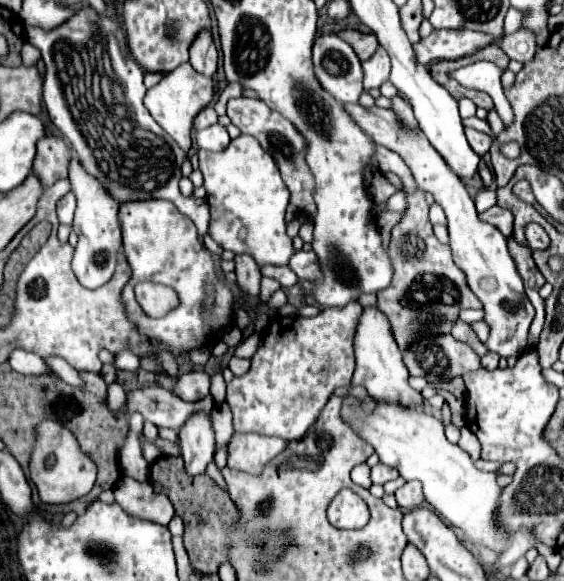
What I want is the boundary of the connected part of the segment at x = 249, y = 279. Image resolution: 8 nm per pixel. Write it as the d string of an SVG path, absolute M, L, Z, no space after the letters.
M236 255L234 257L236 263L236 275L238 275L238 285L244 293L248 295L258 295L260 293L260 269L256 265L256 261L250 255Z

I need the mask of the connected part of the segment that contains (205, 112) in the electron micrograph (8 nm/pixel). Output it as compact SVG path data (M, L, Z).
M208 105L208 107L204 107L204 109L196 115L196 119L194 119L194 129L196 129L196 131L200 131L200 129L204 129L204 127L214 125L216 121L218 121L218 115L216 115L214 107L212 107L212 105Z

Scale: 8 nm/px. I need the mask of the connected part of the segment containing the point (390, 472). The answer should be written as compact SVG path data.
M378 463L376 467L372 467L372 483L374 483L374 485L384 485L384 483L396 479L396 477L398 477L396 469L392 469L392 467L388 467L388 465Z

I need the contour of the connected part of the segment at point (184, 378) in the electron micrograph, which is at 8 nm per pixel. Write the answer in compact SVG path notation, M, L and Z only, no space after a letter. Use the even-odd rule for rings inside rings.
M188 371L178 377L174 393L184 401L200 401L210 395L210 375L206 371Z

